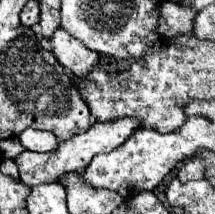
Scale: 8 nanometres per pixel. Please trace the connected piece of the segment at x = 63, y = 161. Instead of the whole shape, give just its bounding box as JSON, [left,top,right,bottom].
[16,119,138,187]

